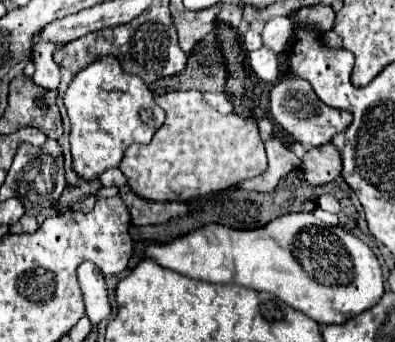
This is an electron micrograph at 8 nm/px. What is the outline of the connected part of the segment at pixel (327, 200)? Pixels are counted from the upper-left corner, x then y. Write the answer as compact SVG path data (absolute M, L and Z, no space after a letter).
M321 195L317 205L319 205L321 209L329 211L329 213L339 213L339 211L341 211L341 207L339 207L339 201L337 201L333 195Z

